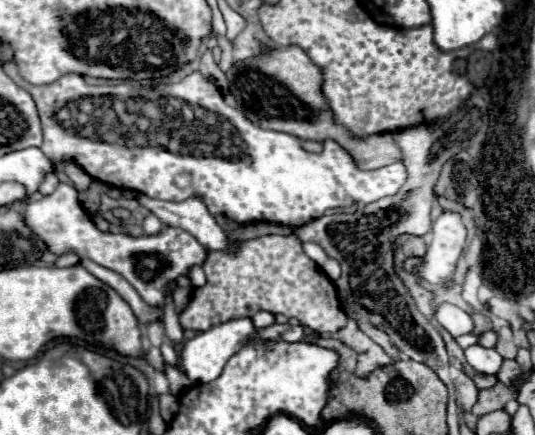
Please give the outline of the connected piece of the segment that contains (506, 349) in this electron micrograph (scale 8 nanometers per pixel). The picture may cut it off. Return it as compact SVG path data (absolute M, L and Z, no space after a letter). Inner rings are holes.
M500 328L498 330L498 342L496 342L496 352L502 354L502 358L516 358L518 346L512 340L512 330L510 328Z

